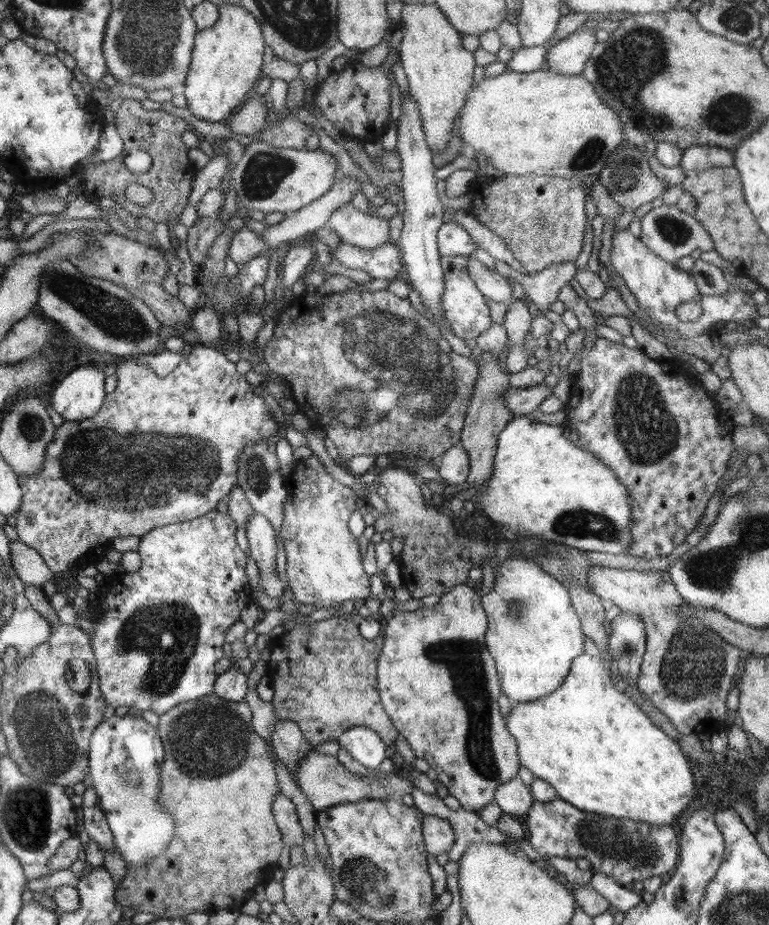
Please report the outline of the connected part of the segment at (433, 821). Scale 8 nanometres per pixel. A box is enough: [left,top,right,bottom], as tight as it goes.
[423,816,455,855]

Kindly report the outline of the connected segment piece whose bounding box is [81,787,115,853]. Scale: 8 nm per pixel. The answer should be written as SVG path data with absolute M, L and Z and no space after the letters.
M92 787L88 788L82 797L84 828L88 836L104 853L112 853L115 850L115 841L95 791Z

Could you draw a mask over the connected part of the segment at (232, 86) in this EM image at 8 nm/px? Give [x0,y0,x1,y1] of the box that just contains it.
[182,4,266,122]

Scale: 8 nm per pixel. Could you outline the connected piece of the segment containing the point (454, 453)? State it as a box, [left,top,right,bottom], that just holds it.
[433,444,469,484]

